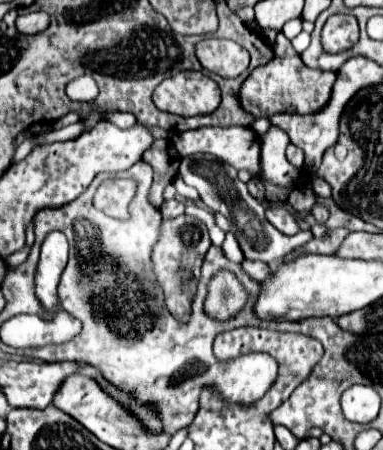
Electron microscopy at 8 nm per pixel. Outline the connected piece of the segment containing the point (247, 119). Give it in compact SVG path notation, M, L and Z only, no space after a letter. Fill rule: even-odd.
M249 71L235 77L235 79L223 79L219 75L211 75L221 87L221 105L217 107L215 113L209 115L209 125L243 125L243 127L249 127L253 123L253 117L247 115L239 103L239 87L247 75L249 75Z

